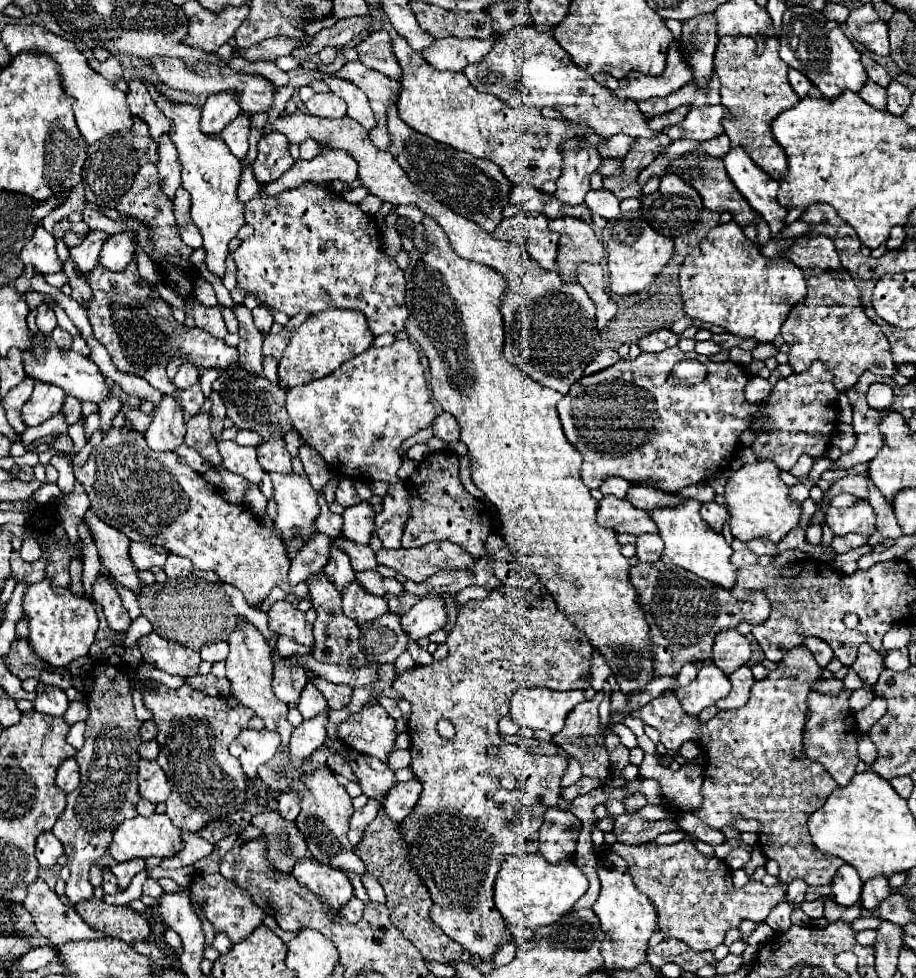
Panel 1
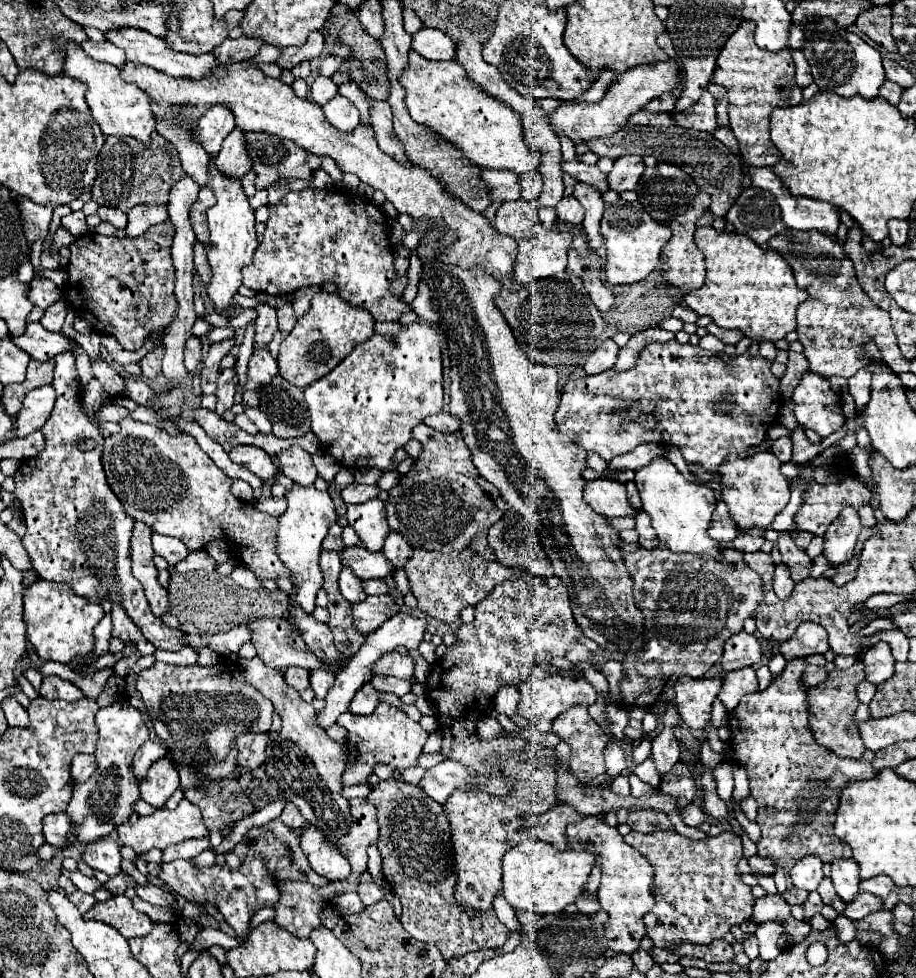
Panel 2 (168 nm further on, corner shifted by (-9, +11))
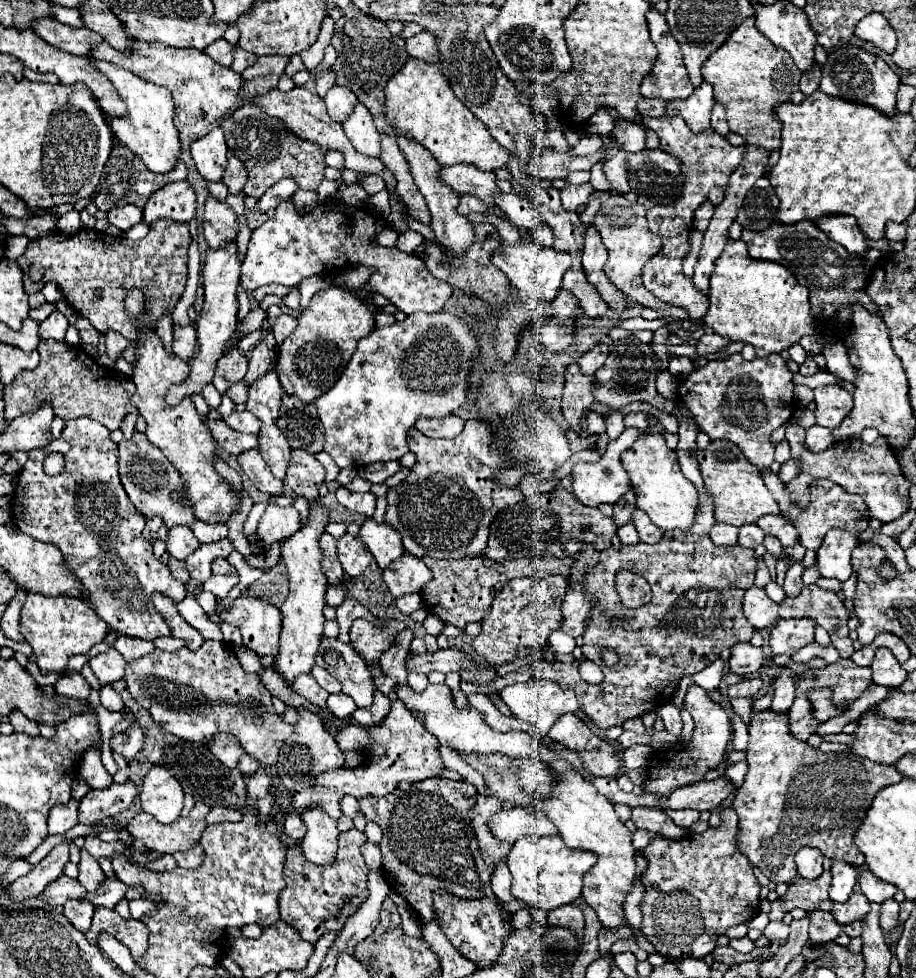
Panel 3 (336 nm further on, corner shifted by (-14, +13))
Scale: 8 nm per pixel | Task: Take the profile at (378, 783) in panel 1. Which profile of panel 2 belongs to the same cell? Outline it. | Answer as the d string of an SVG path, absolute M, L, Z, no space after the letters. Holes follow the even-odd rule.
M393 779L377 783L367 795L367 803L377 809L377 847L383 857L383 877L401 899L401 923L405 931L417 941L437 945L447 961L471 951L501 947L509 939L509 931L499 923L493 909L479 911L479 915L467 915L467 911L455 903L457 875L451 827L443 805L427 799L419 787Z

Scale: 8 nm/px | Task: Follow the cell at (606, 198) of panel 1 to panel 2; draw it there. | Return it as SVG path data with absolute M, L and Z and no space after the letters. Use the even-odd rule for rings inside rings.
M575 159L575 161L561 161L561 167L567 175L575 177L577 181L595 185L601 193L607 191L607 177L597 169L597 165L585 165Z

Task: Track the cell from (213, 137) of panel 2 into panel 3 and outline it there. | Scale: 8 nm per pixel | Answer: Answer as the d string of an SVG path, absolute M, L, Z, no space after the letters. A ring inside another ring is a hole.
M214 127L208 135L196 139L196 141L190 145L190 151L192 151L192 159L194 159L194 163L196 163L198 173L200 173L206 181L222 179L224 165L226 165L228 145L226 145L224 131L222 131L220 127Z

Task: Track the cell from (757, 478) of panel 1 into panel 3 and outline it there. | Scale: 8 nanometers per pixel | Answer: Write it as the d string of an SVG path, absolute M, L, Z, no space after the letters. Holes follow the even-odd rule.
M712 441L706 451L698 453L698 461L700 461L704 485L714 495L714 517L718 523L728 523L728 525L740 527L746 523L748 525L756 523L762 515L780 513L776 499L764 485L764 477L762 477L760 469L756 465L752 465L750 461L746 461L744 457L734 459L734 461L722 459L716 455L716 441Z

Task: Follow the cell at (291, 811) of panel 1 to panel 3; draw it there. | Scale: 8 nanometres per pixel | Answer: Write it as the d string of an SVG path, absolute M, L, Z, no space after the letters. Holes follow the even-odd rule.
M290 813L284 819L284 831L292 837L292 839L302 839L304 837L304 821L298 813Z

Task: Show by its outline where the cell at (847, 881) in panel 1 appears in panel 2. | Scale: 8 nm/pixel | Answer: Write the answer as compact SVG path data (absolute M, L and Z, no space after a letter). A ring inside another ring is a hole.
M839 859L831 863L831 881L843 903L849 903L859 891L859 865L853 859Z

